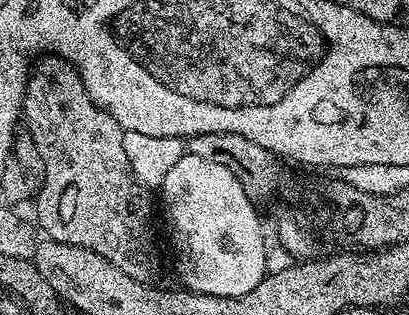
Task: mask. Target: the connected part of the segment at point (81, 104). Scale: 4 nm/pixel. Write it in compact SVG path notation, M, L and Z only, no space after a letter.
M46 54L33 65L22 99L22 116L25 131L32 134L32 142L36 142L40 158L44 158L46 167L42 187L36 192L37 223L50 224L49 239L84 246L100 254L100 258L106 258L123 270L124 274L131 276L134 284L148 286L150 289L187 291L191 296L198 293L209 297L222 295L222 292L199 292L195 290L194 284L187 282L185 274L180 274L180 254L178 244L172 242L170 211L156 206L155 201L154 204L150 201L151 189L145 188L134 177L128 154L124 151L124 129L116 122L116 118L112 118L112 114L104 111L88 94L84 82L78 77L78 72L70 61Z

